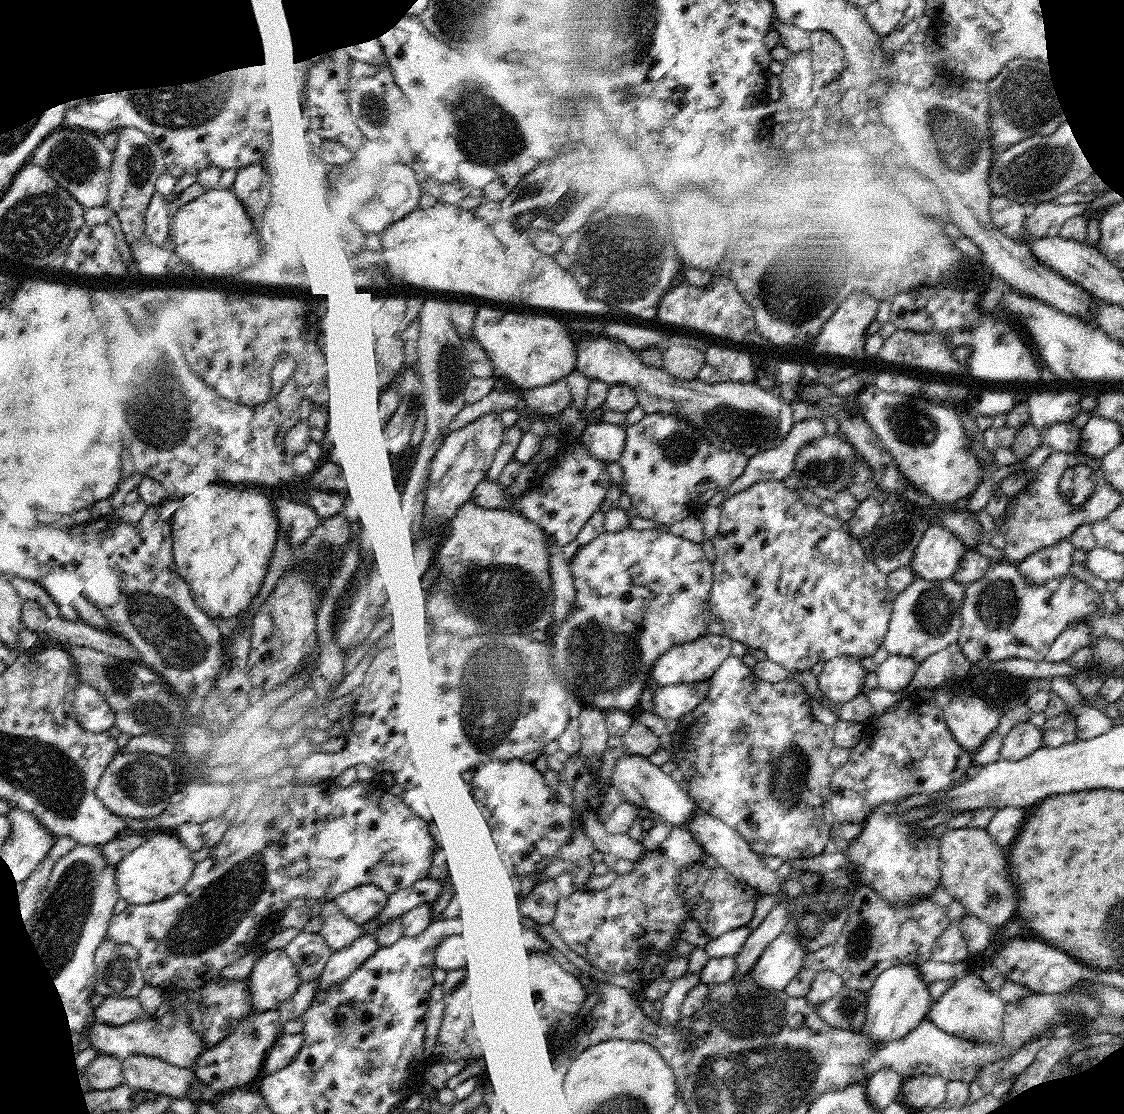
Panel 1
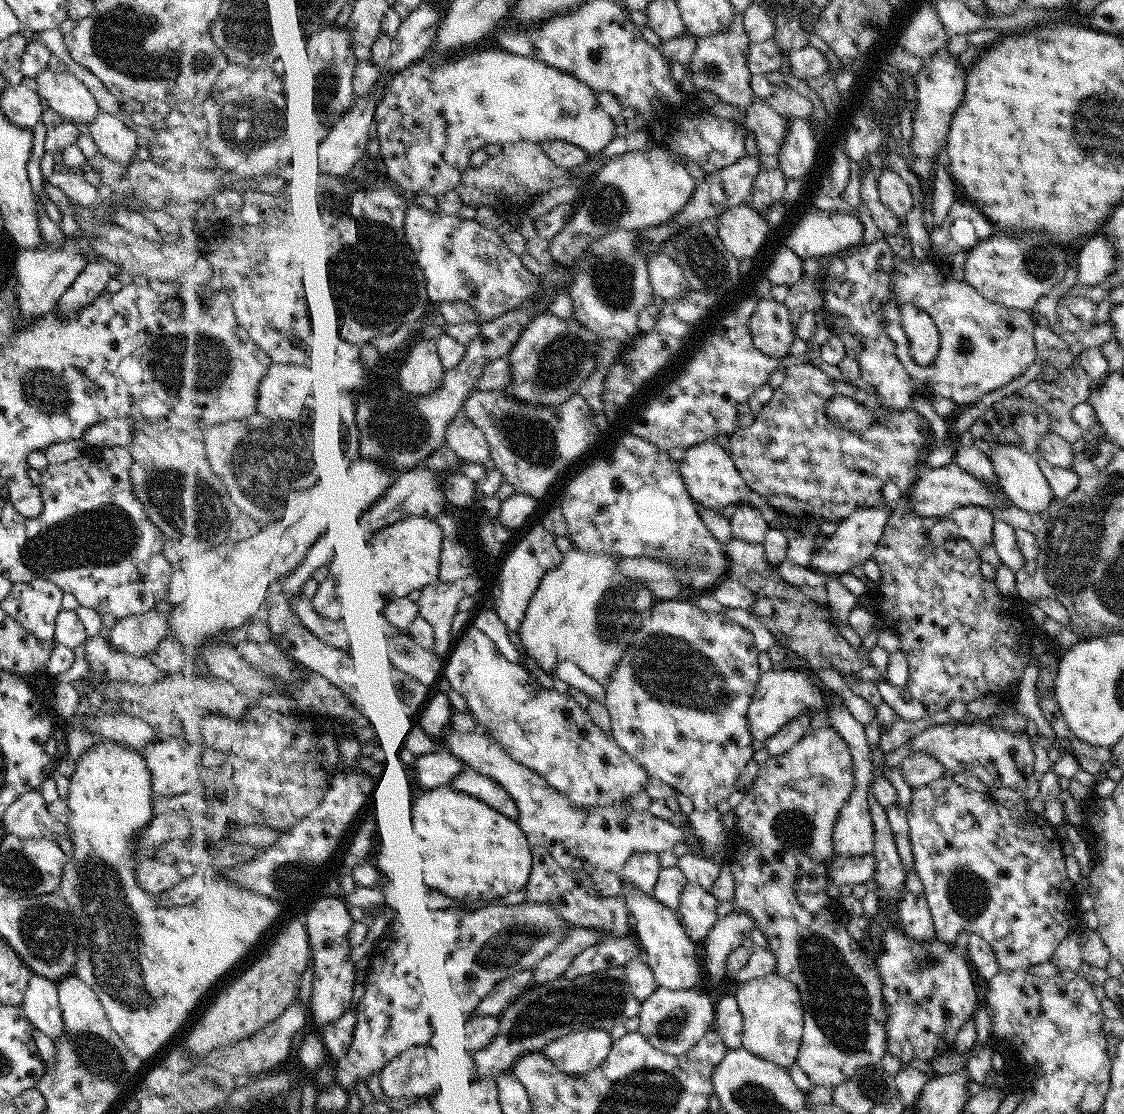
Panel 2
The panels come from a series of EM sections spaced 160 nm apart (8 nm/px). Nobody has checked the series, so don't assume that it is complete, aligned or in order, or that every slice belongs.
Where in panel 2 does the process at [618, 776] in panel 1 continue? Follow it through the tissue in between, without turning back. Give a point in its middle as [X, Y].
[856, 540]

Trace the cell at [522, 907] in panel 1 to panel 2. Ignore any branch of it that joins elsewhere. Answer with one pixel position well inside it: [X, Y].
[905, 706]

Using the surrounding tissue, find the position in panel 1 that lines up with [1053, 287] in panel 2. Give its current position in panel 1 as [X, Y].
[978, 917]

